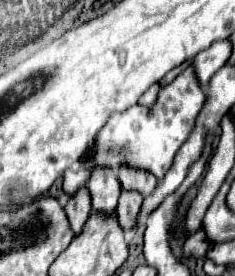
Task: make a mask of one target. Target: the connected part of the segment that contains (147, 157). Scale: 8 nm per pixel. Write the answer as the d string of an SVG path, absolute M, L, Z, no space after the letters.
M189 65L181 75L175 77L175 81L159 91L159 99L153 105L153 109L145 111L145 107L135 105L123 113L115 113L103 131L99 131L93 151L95 151L95 165L105 167L121 167L131 165L139 169L151 171L157 179L163 179L167 169L173 163L175 153L181 149L181 145L191 135L193 123L203 109L205 103L205 91L197 81L197 75L193 71L193 65Z

